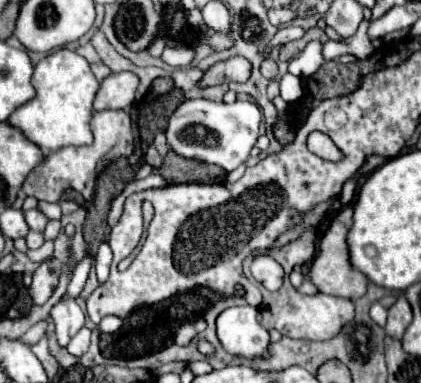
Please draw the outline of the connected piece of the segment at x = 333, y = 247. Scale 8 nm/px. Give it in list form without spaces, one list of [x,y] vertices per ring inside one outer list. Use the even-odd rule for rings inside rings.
[[[344,205],[334,215],[334,219],[328,225],[328,229],[324,231],[324,235],[318,241],[318,253],[312,259],[312,265],[310,265],[310,271],[308,271],[308,279],[316,285],[316,289],[320,293],[338,295],[338,297],[346,297],[346,299],[358,299],[360,295],[366,293],[368,279],[360,271],[352,269],[352,265],[350,265],[348,245],[346,245],[346,233],[348,233],[350,225],[352,225],[352,207],[350,205]],[[338,219],[344,219],[344,223],[338,221]]]

